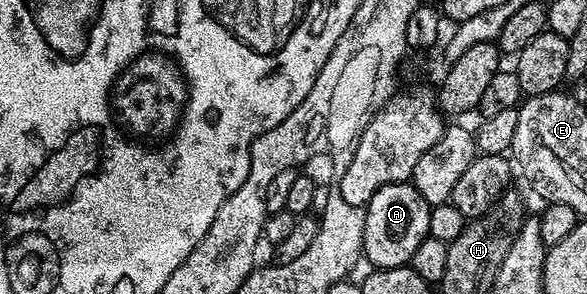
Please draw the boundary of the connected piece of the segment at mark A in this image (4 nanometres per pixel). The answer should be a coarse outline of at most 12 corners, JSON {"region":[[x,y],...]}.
{"region":[[410,181],[364,206],[362,252],[374,269],[409,266],[432,206]]}

